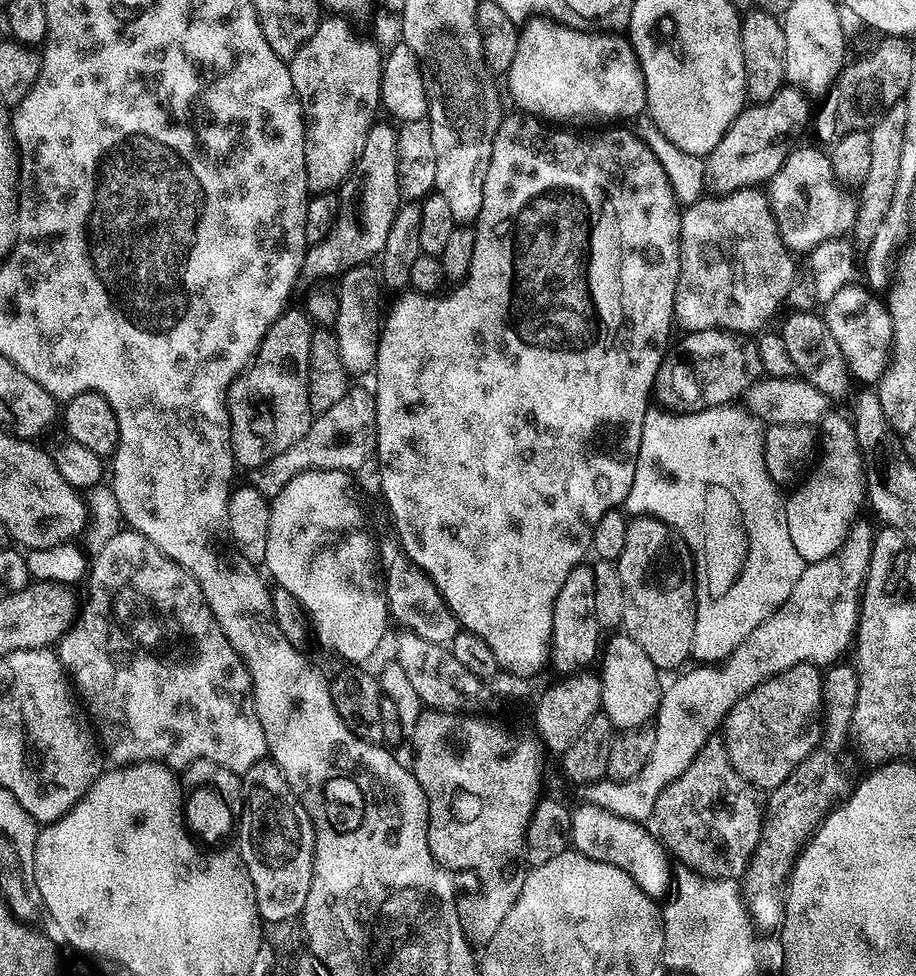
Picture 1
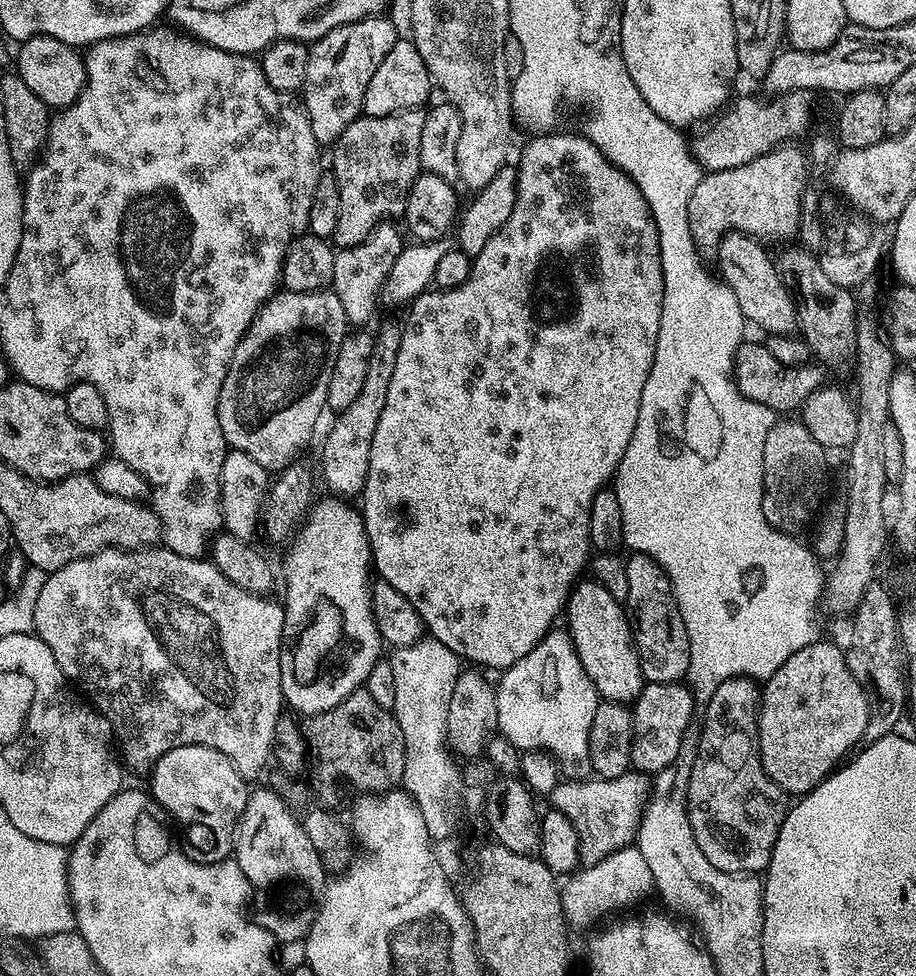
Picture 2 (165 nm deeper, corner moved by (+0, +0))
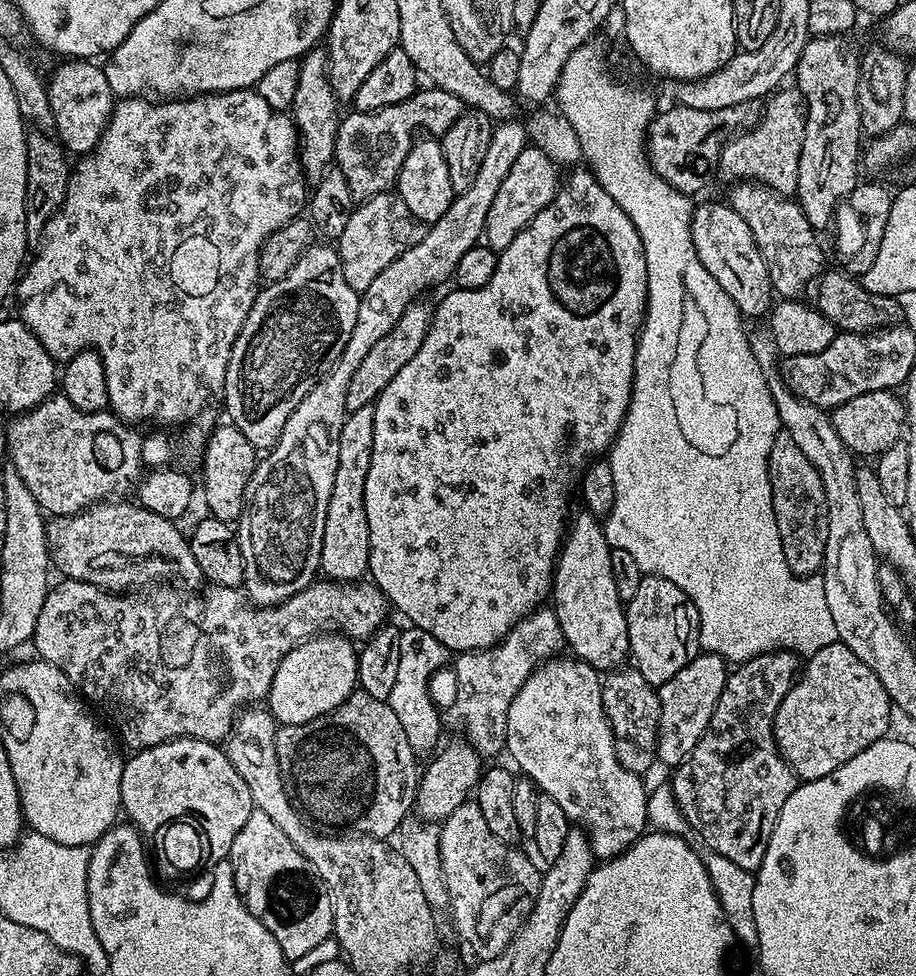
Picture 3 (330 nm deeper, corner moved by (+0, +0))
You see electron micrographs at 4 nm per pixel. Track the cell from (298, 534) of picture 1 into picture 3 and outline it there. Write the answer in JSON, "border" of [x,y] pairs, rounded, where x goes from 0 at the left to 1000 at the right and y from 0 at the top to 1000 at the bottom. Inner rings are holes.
{"border":[[[362,645],[346,650],[317,666],[317,670],[308,674],[293,708],[290,725],[297,737],[302,743],[333,742],[373,723],[373,719],[378,719],[378,715],[391,705],[390,671],[390,661],[379,651]]]}

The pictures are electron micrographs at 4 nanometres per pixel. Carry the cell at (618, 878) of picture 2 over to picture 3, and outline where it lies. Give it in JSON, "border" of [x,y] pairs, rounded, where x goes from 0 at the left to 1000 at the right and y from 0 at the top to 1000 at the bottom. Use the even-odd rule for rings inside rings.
{"border":[[[616,675],[598,676],[584,684],[579,695],[574,695],[570,707],[566,707],[561,719],[557,719],[557,727],[552,732],[550,765],[553,774],[559,774],[560,781],[572,790],[569,792],[584,801],[593,815],[605,818],[605,822],[617,826],[643,824],[646,828],[677,828],[677,840],[659,840],[644,852],[647,874],[656,882],[666,881],[677,873],[682,873],[709,847],[709,808],[703,807],[699,800],[702,798],[695,792],[683,789],[683,785],[675,781],[668,745],[659,731],[656,690],[638,676]]]}

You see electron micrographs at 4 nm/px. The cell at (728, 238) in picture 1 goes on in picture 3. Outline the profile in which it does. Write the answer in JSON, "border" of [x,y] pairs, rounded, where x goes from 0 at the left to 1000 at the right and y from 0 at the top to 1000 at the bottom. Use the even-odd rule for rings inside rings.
{"border":[[[856,88],[837,99],[834,109],[835,111],[832,111],[825,126],[820,131],[809,134],[791,148],[786,159],[784,176],[796,180],[796,185],[835,189],[836,192],[844,193],[852,200],[864,202],[871,191],[871,162],[876,158],[876,141],[880,133],[878,98],[873,95],[872,90]]]}

